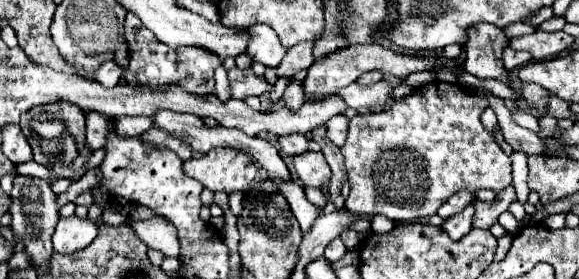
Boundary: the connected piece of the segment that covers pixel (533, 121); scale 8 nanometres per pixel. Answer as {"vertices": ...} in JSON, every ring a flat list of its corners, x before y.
{"vertices":[[516,108,516,110,512,112,512,118,516,124,524,128,530,129,536,133,539,131,537,119,522,109]]}

